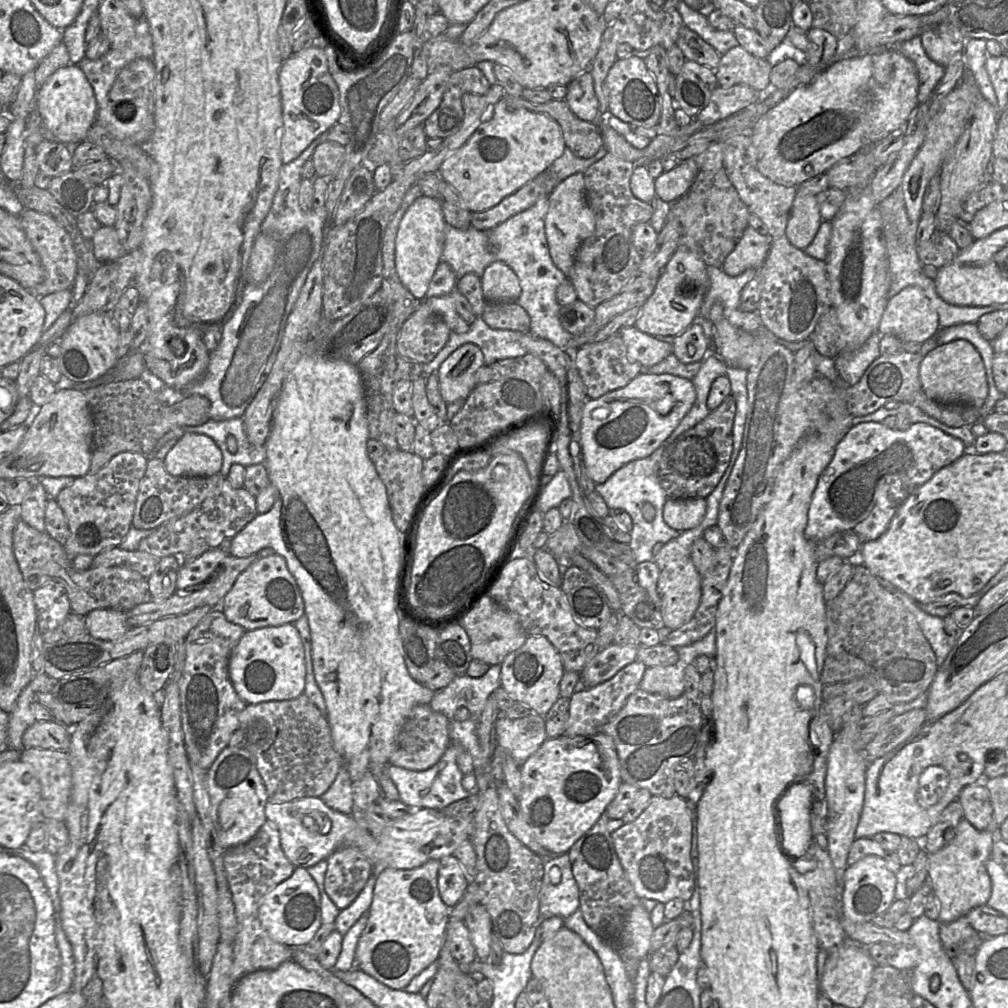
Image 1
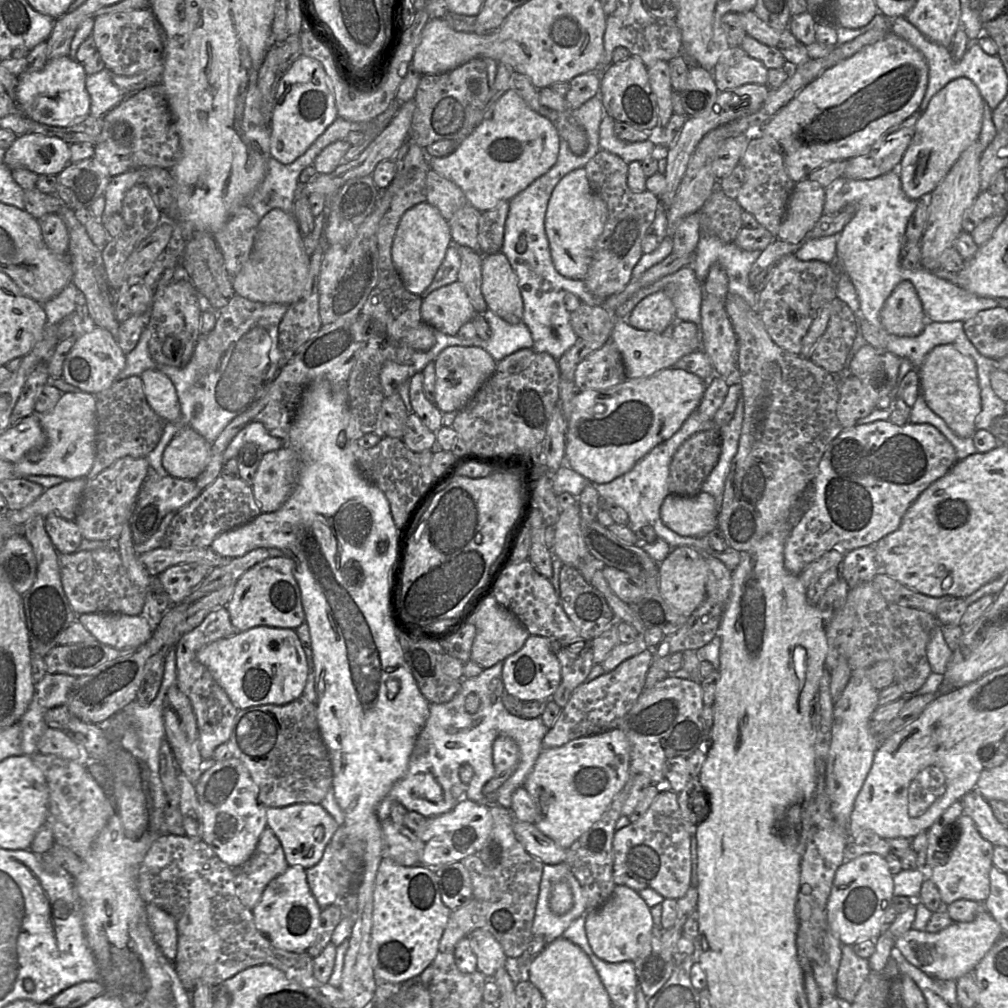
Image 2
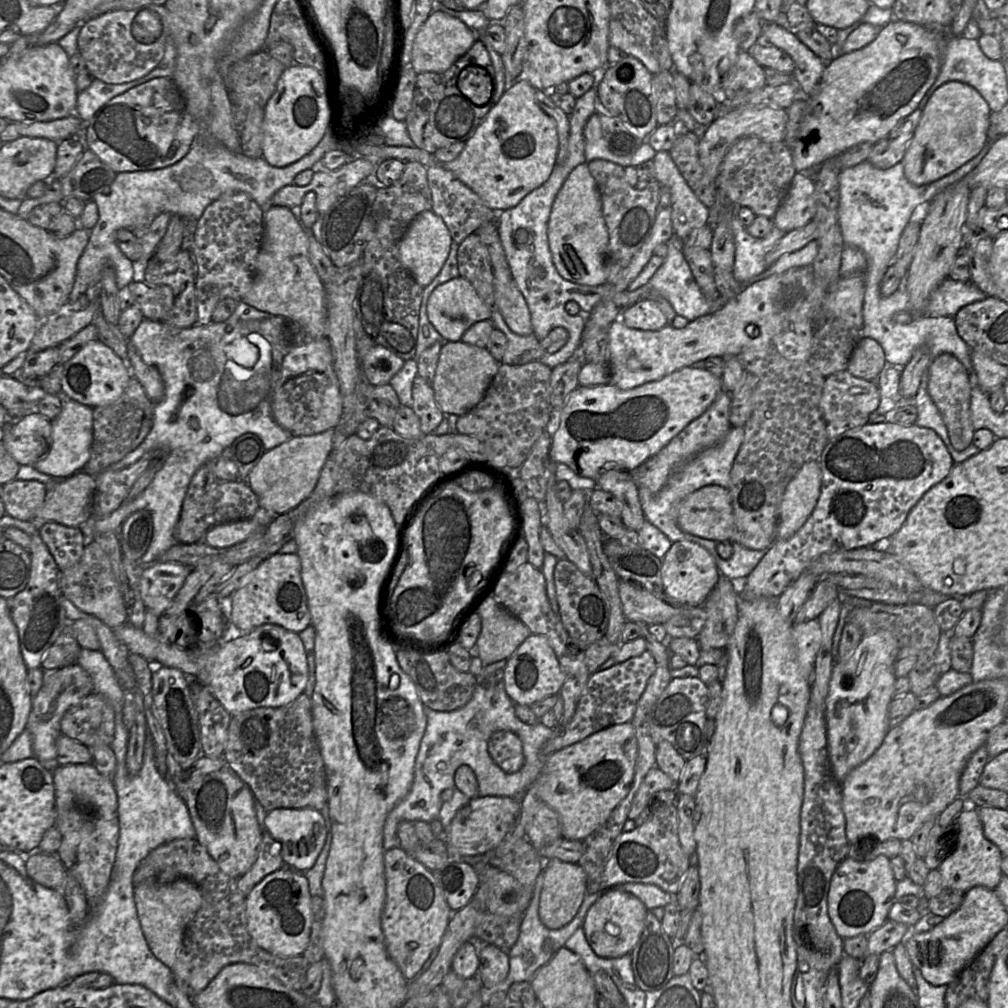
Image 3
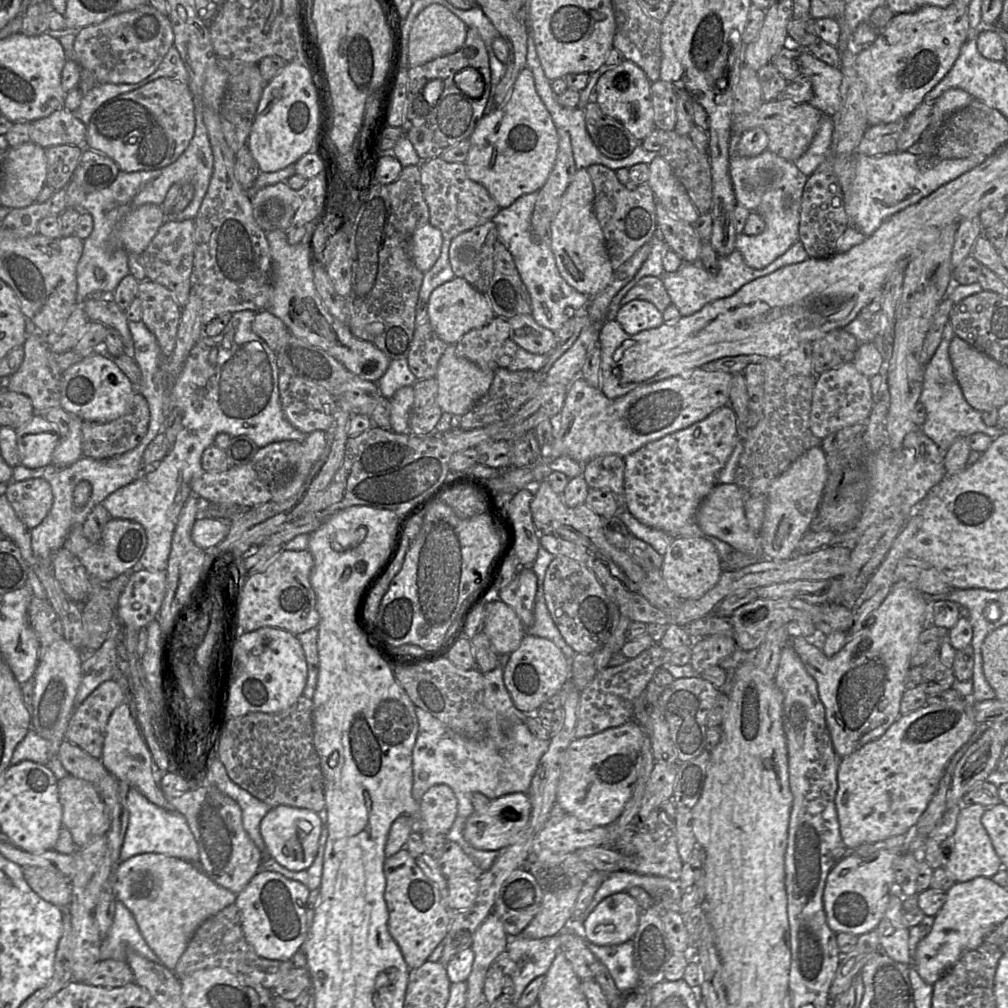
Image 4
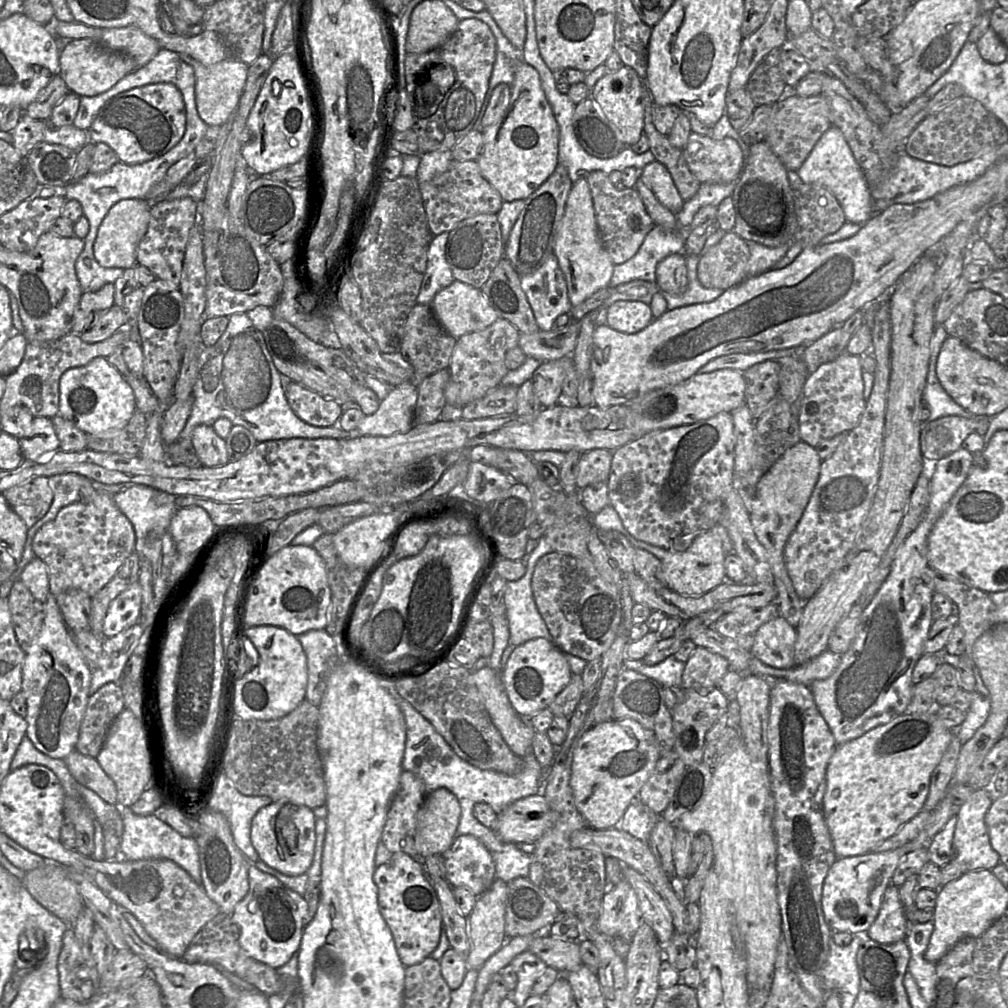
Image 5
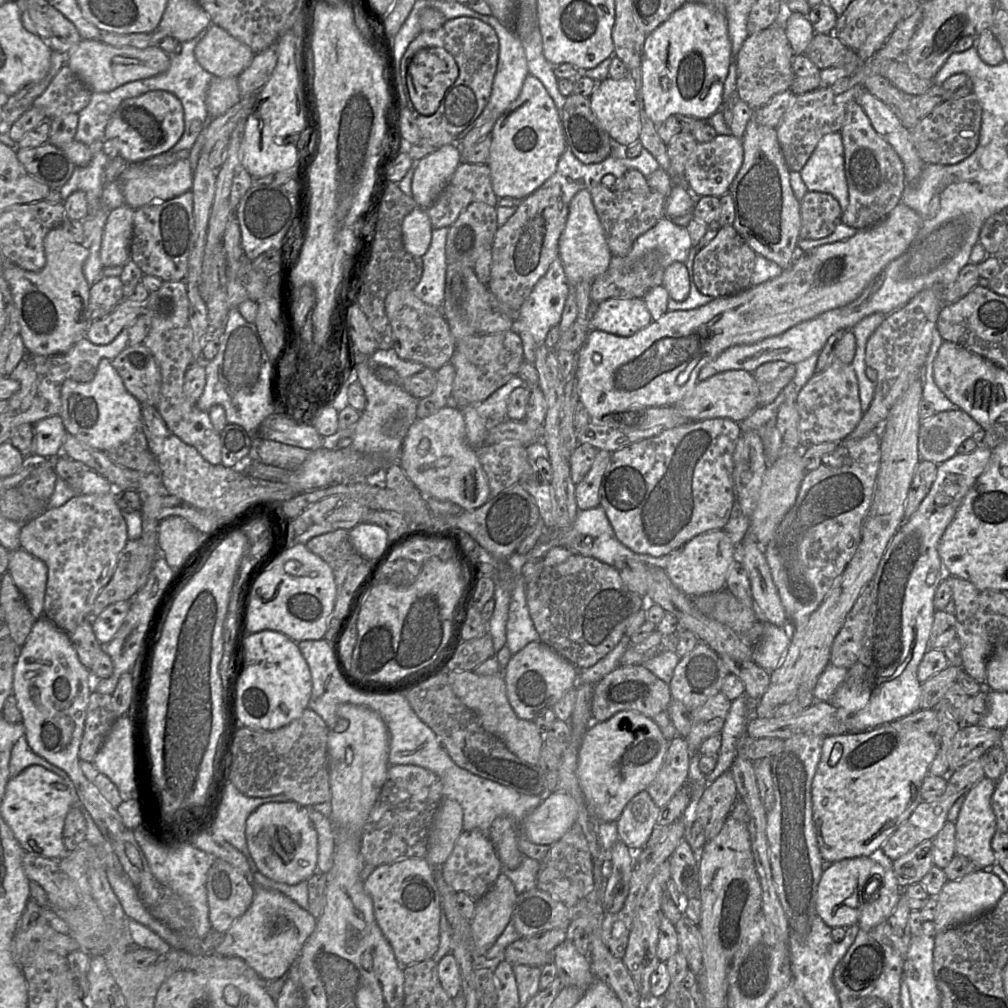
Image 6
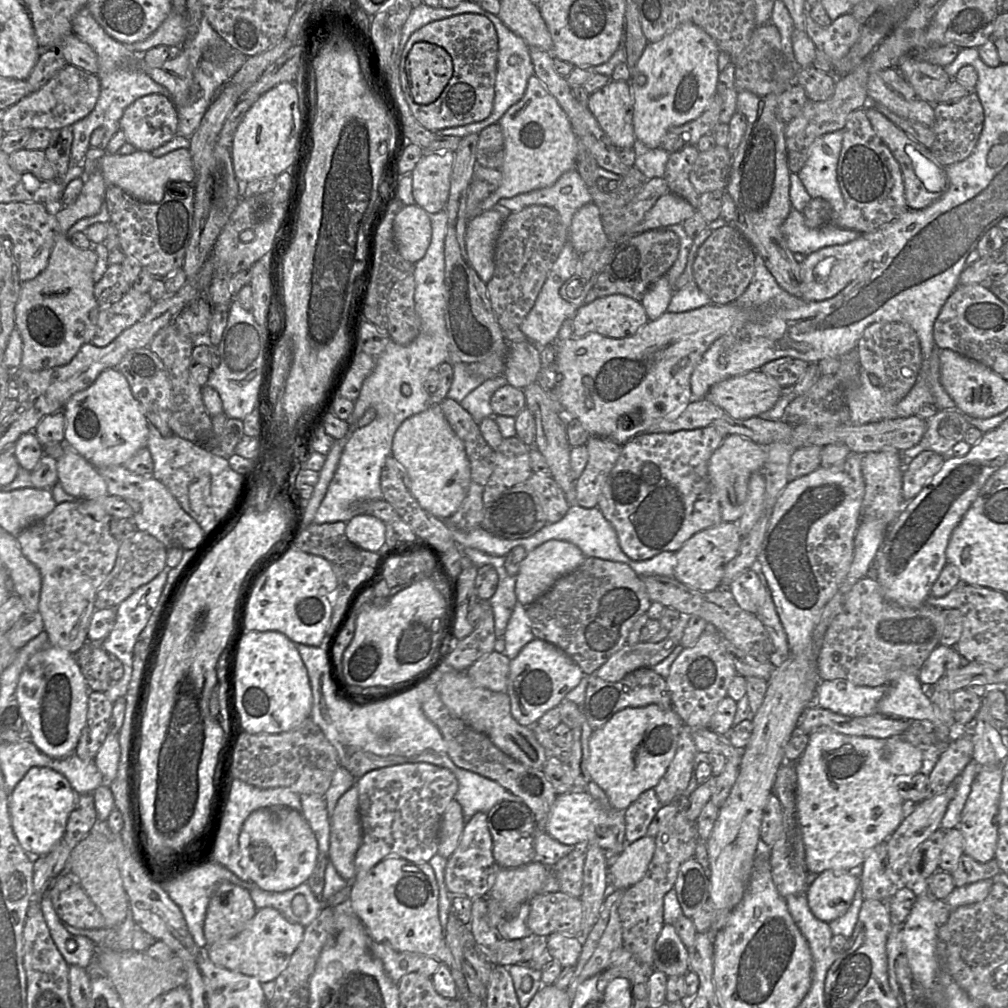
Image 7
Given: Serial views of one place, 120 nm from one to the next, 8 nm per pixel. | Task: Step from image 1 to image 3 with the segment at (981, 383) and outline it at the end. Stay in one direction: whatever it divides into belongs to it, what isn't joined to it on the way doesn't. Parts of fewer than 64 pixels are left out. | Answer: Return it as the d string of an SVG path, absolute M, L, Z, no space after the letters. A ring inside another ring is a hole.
M942 353L933 360L929 367L928 393L947 427L952 446L957 451L965 450L972 444L975 432L970 412L971 386L966 368L955 356Z

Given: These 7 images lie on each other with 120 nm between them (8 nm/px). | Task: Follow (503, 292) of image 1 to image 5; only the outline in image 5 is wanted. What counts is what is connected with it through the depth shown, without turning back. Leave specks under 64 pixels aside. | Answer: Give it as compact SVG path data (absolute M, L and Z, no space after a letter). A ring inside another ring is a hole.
M569 321L564 327L550 331L520 333L518 345L527 357L542 362L558 360L574 352L580 329L580 322Z

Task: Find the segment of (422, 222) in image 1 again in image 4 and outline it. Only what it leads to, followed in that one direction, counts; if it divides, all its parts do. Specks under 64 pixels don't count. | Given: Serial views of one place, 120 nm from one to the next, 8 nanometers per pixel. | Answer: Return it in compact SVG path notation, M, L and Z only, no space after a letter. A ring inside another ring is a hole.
M429 222L414 231L409 240L409 253L422 273L435 264L440 256L442 243L442 232Z

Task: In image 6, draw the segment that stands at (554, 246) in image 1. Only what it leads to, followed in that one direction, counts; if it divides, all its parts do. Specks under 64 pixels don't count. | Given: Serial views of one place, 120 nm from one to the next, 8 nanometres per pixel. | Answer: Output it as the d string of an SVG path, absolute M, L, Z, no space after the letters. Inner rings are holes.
M588 189L578 191L569 203L568 217L559 239L558 252L569 284L569 295L558 325L561 333L563 333L575 323L578 317L575 286L584 280L593 281L604 273L609 268L612 258L603 226Z

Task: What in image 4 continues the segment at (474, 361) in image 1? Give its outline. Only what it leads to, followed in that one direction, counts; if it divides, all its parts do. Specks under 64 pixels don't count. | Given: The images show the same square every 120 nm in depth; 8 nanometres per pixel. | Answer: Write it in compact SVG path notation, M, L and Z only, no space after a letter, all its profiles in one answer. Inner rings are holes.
M449 344L439 359L435 379L438 384L437 403L443 412L463 416L482 398L492 384L495 371L482 369L474 362L460 357L455 344Z

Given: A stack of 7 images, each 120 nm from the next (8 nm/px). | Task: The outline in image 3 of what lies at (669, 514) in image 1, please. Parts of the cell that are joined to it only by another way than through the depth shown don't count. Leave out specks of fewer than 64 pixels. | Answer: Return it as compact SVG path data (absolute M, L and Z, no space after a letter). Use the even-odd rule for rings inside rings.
M707 485L680 504L677 523L682 531L716 542L731 541L734 513L728 488Z

